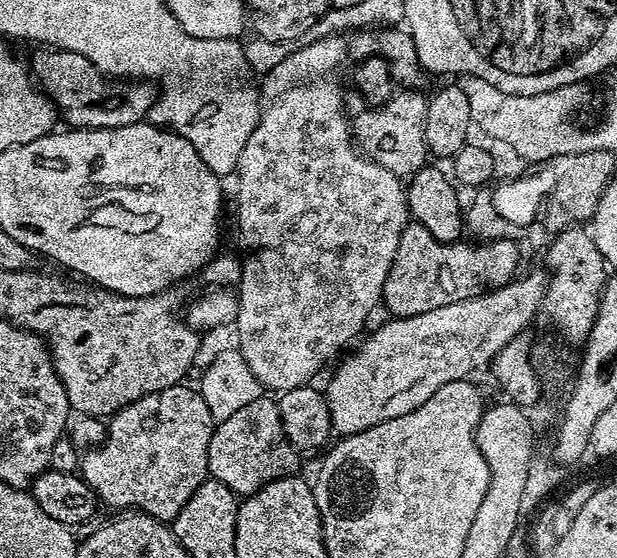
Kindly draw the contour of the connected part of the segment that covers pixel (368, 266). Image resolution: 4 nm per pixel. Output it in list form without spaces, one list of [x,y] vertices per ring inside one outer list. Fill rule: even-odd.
[[[320,38],[293,54],[288,54],[268,75],[264,83],[259,83],[260,119],[242,148],[242,156],[234,171],[236,178],[236,226],[240,229],[240,242],[248,255],[243,255],[242,269],[238,283],[238,312],[234,323],[238,349],[245,357],[246,364],[268,392],[283,392],[290,388],[307,386],[312,377],[331,360],[341,353],[340,349],[359,332],[364,321],[372,314],[375,306],[381,305],[384,297],[386,276],[394,264],[398,252],[398,240],[402,231],[408,227],[410,211],[408,195],[402,179],[394,172],[382,168],[374,160],[360,153],[352,137],[349,115],[344,115],[344,94],[340,91],[340,65],[346,58],[346,42],[340,38]]]

